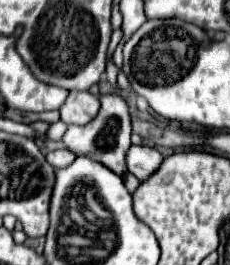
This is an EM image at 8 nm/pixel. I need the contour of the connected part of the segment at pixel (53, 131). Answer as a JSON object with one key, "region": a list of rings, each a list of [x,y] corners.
{"region":[[[61,120],[57,121],[50,125],[47,131],[47,139],[48,140],[61,140],[64,133],[66,132],[68,125]]]}

